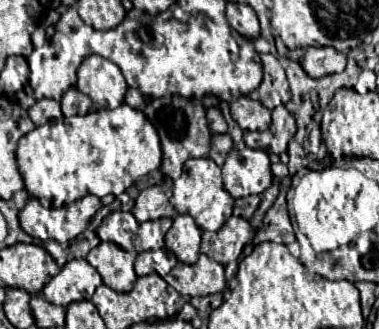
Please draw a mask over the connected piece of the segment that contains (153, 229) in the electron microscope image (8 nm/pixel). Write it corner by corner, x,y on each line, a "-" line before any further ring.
146,221
140,223
140,231
134,241
136,251
148,251
148,249
162,249
164,247
164,233
160,229
160,221

